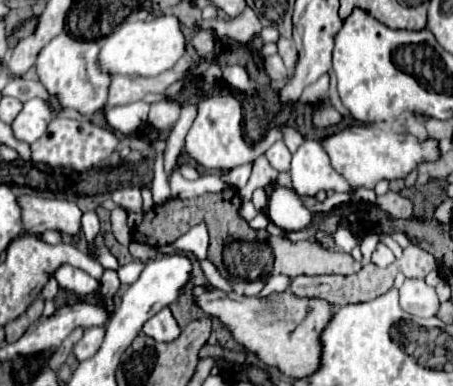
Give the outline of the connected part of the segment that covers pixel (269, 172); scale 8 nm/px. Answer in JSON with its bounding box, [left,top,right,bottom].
[239,155,277,197]

